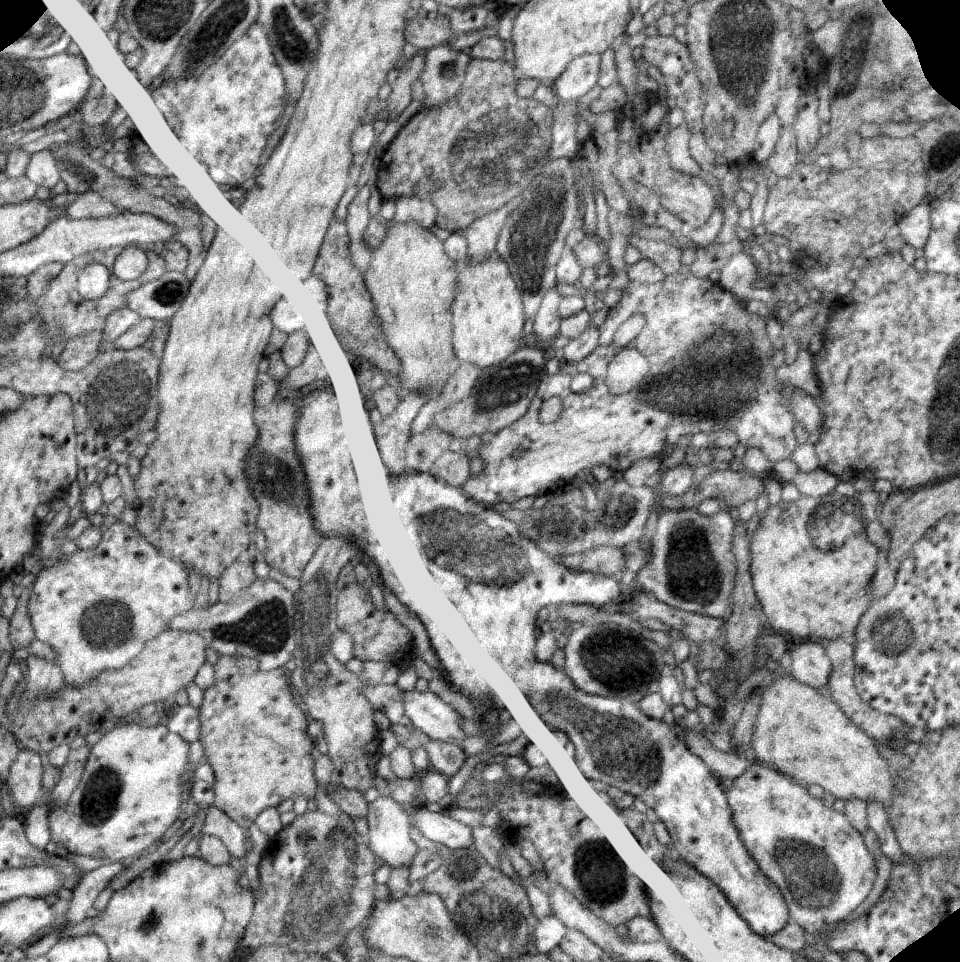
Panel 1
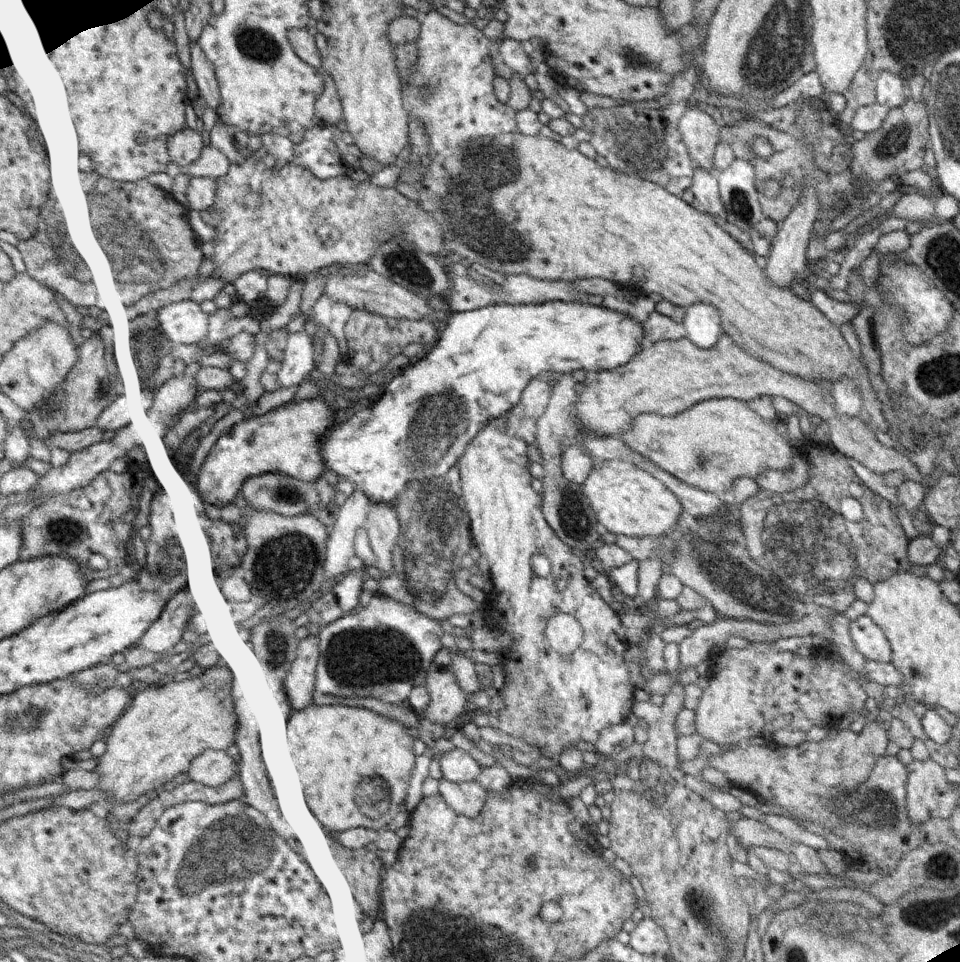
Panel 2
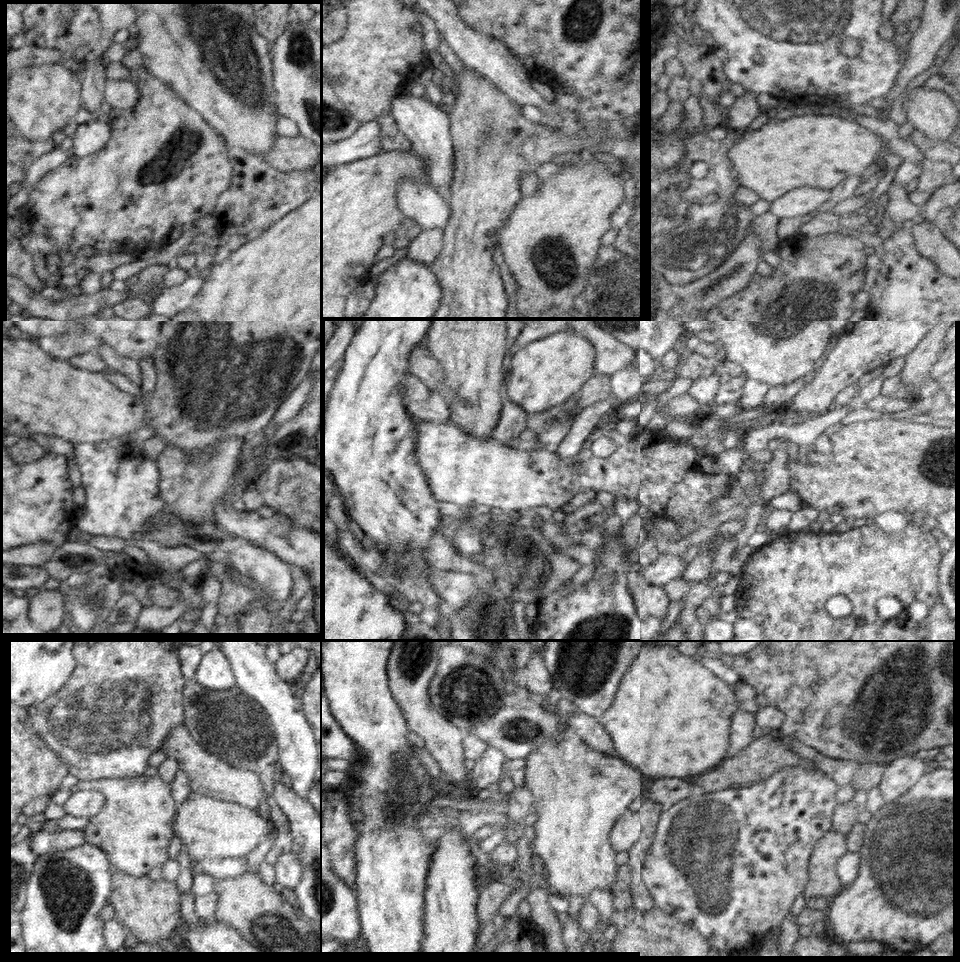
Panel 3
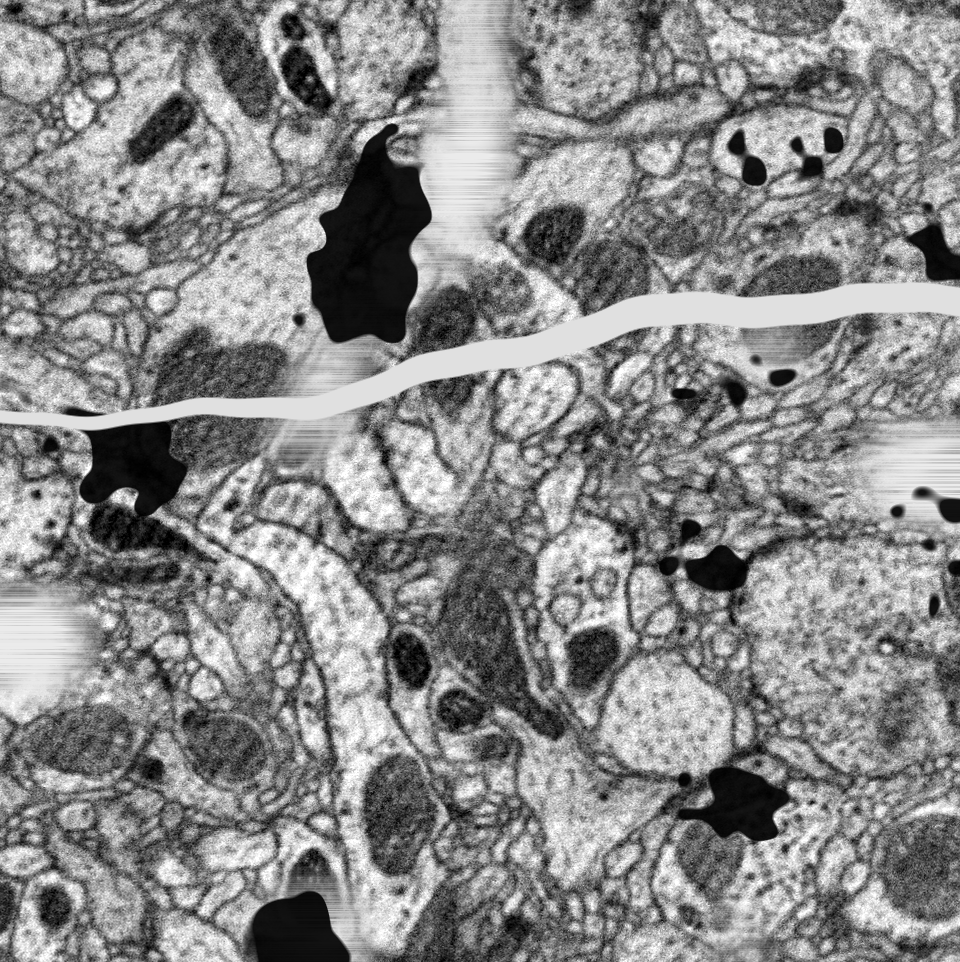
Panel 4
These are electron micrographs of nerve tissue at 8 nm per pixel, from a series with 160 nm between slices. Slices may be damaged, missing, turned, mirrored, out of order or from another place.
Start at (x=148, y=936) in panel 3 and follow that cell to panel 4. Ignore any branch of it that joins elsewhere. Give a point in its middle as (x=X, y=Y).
(x=120, y=908)

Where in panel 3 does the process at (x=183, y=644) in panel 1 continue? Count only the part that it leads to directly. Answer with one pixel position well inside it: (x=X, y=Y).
(x=12, y=381)

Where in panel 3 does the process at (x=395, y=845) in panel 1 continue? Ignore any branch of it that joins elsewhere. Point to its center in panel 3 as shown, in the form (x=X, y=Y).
(x=214, y=673)

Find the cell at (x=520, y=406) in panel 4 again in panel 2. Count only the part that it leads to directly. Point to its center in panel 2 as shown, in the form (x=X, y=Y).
(x=628, y=501)

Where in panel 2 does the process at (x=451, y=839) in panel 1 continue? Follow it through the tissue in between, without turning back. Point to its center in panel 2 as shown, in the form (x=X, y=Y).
(x=119, y=414)

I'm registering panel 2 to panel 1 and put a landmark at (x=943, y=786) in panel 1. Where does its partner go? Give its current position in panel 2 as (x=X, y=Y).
(x=71, y=876)

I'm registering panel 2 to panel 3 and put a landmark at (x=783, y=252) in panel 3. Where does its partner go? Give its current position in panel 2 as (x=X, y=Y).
(x=823, y=645)

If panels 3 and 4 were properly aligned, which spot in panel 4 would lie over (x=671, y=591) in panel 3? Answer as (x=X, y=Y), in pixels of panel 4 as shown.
(x=678, y=599)

